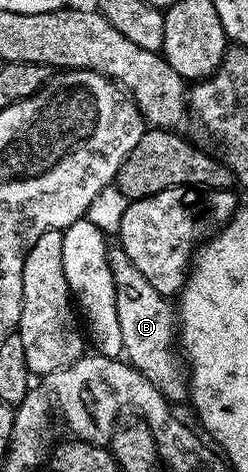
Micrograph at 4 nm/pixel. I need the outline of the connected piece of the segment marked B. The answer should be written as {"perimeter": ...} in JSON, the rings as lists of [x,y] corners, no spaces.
{"perimeter":[[[119,247],[109,248],[108,263],[114,277],[114,307],[118,307],[118,327],[122,327],[122,343],[127,360],[158,387],[158,391],[169,402],[177,403],[189,396],[190,379],[186,365],[178,349],[178,317],[170,306],[169,298],[164,297],[130,263],[130,255]]]}

